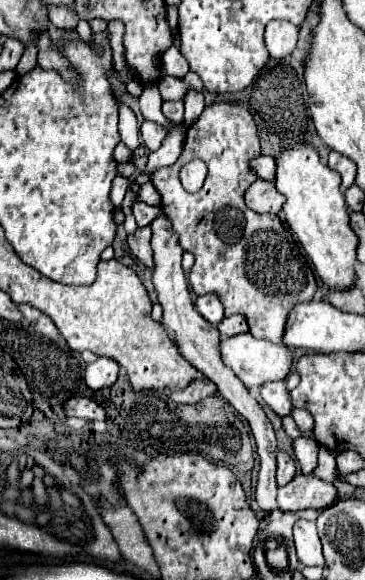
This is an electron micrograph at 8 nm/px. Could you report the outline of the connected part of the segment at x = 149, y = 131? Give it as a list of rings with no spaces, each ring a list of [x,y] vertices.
[[[147,120],[141,124],[141,138],[143,138],[145,146],[151,152],[161,146],[161,142],[165,140],[165,136],[167,136],[167,130],[163,126],[159,126],[155,122],[147,122]]]

